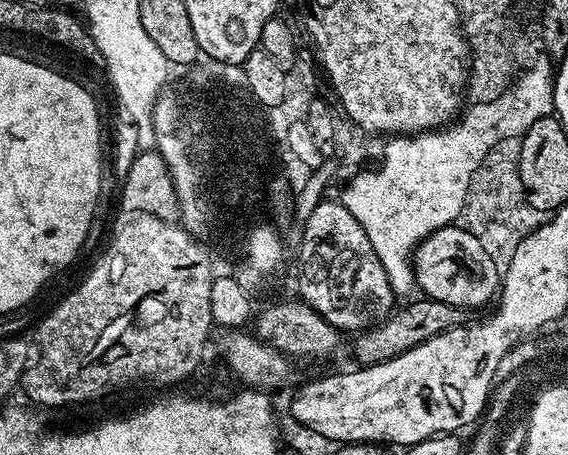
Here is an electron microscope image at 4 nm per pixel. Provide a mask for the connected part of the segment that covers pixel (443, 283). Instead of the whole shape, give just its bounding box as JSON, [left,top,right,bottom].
[412,223,502,311]

